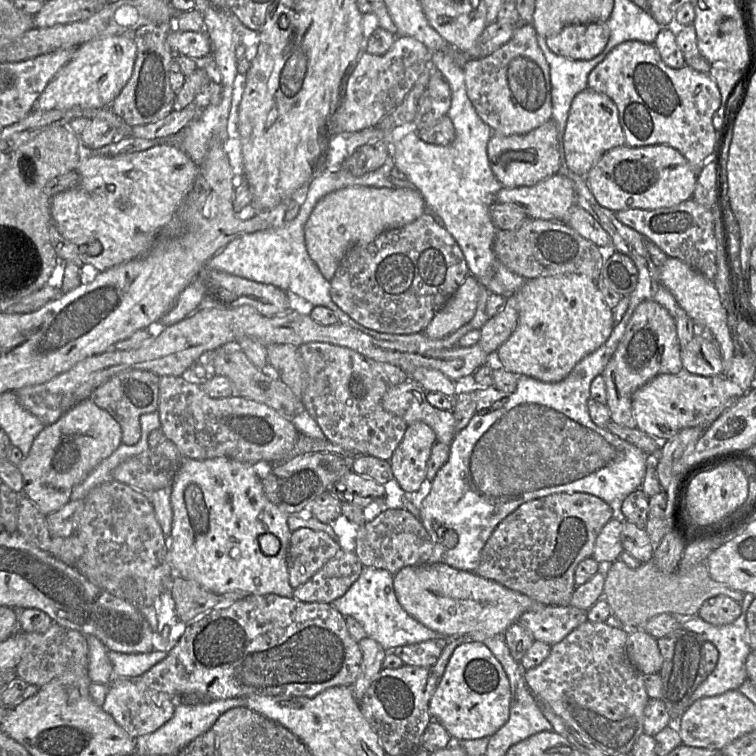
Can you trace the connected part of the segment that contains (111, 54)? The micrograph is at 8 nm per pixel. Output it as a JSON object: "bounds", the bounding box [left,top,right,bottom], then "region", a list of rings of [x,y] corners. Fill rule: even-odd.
{"bounds":[33,35,136,110],"region":[[[131,35],[105,36],[81,44],[70,61],[47,84],[33,110],[110,107],[132,75],[136,54]]]}

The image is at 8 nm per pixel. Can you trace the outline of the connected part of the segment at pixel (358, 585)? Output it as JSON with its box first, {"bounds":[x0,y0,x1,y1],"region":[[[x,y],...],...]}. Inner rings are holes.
{"bounds":[330,566,446,651],"region":[[[364,566],[349,590],[330,604],[344,617],[355,618],[363,626],[366,637],[378,642],[386,651],[393,651],[402,645],[446,638],[416,620],[401,606],[394,590],[394,574],[385,569]]]}

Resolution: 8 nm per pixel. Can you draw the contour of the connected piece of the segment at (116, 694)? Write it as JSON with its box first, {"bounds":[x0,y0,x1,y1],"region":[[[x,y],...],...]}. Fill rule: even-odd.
{"bounds":[101,678,175,739],"region":[[[119,678],[108,688],[101,708],[124,730],[136,739],[139,736],[151,734],[168,722],[175,711],[174,701],[165,693],[152,691],[138,685],[134,680]]]}

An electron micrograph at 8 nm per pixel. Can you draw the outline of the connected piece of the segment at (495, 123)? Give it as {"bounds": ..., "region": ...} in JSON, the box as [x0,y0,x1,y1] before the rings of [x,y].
{"bounds":[462,23,551,135],"region":[[[520,23],[507,43],[484,58],[468,60],[462,69],[467,95],[493,133],[522,135],[551,119],[549,66],[532,24]]]}

